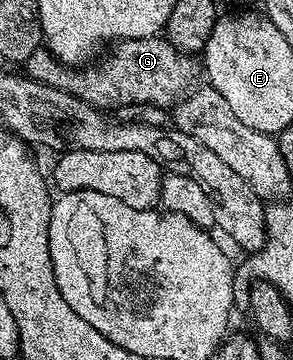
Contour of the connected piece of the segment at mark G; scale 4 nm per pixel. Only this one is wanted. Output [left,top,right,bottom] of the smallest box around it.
[25,35,197,111]

